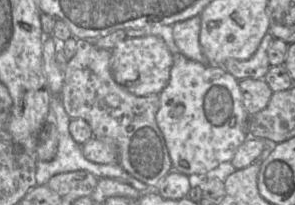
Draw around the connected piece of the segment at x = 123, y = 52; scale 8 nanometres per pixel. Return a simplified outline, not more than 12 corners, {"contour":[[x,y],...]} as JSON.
{"contour":[[155,35],[111,50],[114,80],[136,96],[160,94],[173,54]]}

